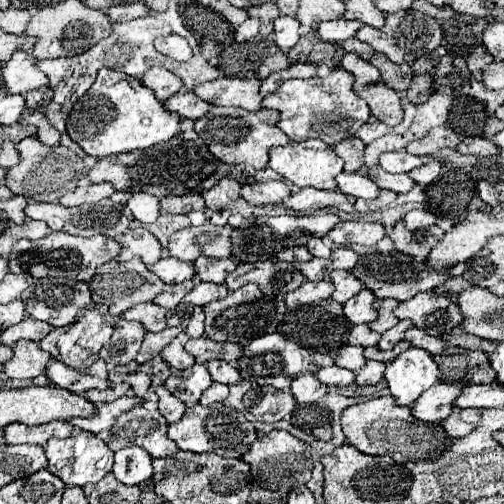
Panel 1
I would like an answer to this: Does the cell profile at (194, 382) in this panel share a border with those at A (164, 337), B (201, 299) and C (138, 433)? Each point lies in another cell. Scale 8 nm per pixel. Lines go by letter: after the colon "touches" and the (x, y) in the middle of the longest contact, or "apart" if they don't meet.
A: apart
B: apart
C: apart

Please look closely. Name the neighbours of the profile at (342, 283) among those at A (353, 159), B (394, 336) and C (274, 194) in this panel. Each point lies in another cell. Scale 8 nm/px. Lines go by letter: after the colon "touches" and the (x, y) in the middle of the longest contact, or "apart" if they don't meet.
A: apart
B: apart
C: apart

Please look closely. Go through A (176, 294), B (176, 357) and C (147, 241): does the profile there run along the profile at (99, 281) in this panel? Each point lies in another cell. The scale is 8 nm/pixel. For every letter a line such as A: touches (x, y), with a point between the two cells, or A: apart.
A: touches (160, 294)
B: apart
C: touches (131, 259)

